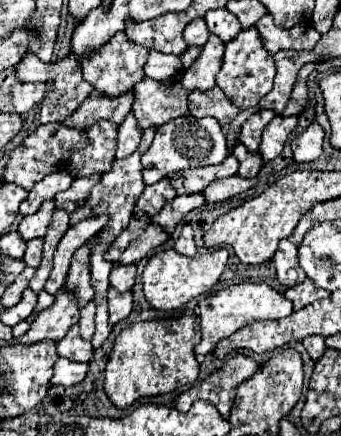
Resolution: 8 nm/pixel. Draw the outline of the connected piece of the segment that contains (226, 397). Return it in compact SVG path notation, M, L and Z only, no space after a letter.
M234 355L222 369L214 371L208 379L204 379L202 383L196 383L192 389L182 393L176 399L174 407L186 413L190 411L194 401L208 401L218 409L220 415L224 415L224 419L228 419L230 407L236 397L234 389L242 381L250 379L256 371L258 371L258 365L254 363L254 359L246 355Z

